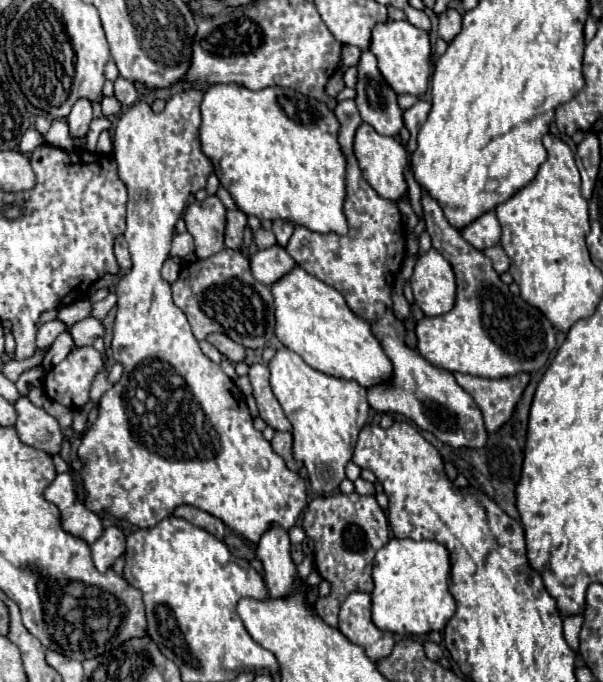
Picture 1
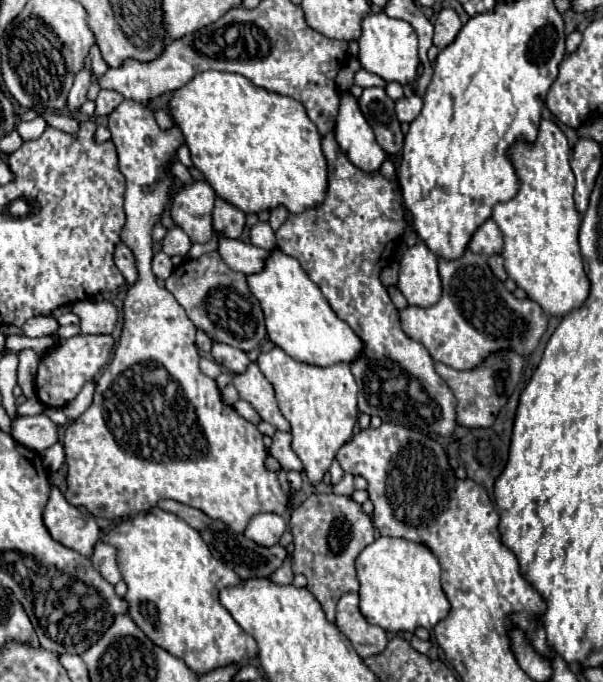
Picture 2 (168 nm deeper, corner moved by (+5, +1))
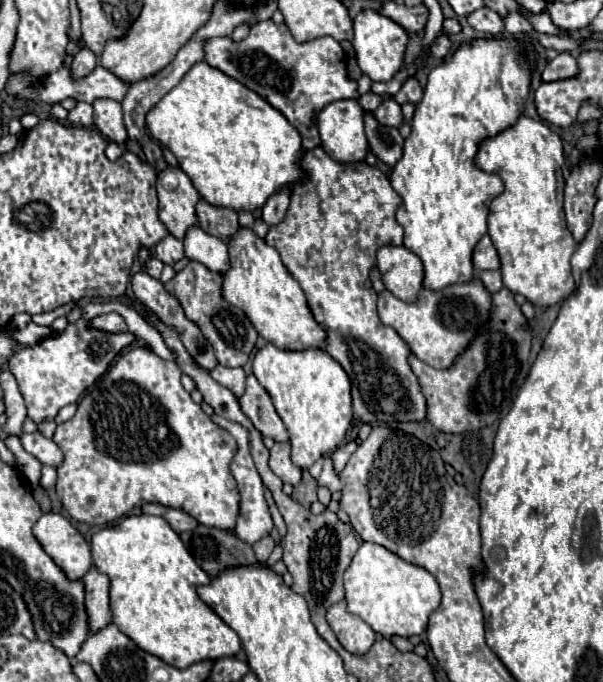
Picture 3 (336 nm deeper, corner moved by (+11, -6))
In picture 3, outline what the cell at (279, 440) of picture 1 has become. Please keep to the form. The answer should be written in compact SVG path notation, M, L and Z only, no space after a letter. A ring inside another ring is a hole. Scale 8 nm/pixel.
M277 442L273 448L271 448L271 458L269 458L269 466L271 470L283 480L283 482L289 482L289 484L299 484L301 482L301 468L295 466L289 458L291 454L291 444L289 442Z

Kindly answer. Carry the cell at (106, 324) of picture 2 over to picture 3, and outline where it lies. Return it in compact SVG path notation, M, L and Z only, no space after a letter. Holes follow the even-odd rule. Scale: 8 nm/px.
M117 312L101 314L101 316L93 318L91 324L93 324L97 330L103 330L103 332L127 332L127 324L125 324L123 316L117 314Z

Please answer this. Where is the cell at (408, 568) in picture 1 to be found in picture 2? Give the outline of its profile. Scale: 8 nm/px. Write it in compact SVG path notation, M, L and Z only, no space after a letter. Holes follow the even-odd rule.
M395 537L375 539L357 557L357 577L361 583L359 607L363 617L385 631L415 633L417 627L433 629L449 613L449 601L441 589L439 561L423 543Z

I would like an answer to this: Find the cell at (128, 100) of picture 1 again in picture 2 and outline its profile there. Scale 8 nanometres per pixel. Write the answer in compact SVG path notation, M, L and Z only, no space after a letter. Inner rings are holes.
M103 91L99 93L99 97L95 99L97 103L97 109L95 109L95 115L109 115L125 97L119 95L117 91Z

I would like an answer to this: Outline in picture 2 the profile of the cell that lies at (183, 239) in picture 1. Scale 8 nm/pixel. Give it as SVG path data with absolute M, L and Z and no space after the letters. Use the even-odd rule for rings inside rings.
M171 227L167 231L167 235L165 235L165 239L163 239L163 245L161 245L161 249L169 257L173 257L173 255L185 257L187 251L189 251L189 247L191 247L191 241L189 241L189 237L185 235L185 231L181 227Z

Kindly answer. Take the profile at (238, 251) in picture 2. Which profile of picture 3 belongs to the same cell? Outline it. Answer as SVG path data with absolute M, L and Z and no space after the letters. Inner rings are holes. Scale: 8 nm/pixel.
M191 226L183 238L185 256L197 260L213 272L223 274L229 268L229 254L223 240L205 234L199 226Z

